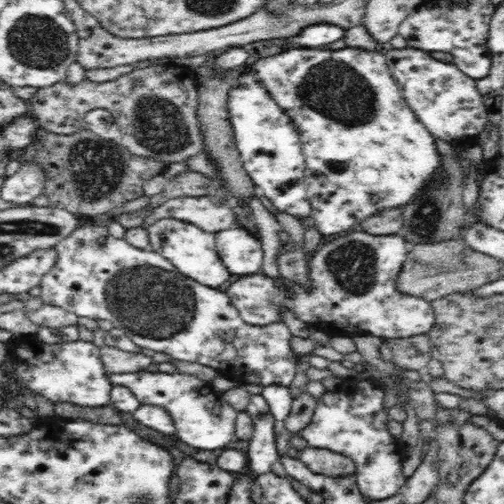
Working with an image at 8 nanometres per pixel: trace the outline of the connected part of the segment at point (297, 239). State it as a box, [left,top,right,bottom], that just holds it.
[274,212,311,286]

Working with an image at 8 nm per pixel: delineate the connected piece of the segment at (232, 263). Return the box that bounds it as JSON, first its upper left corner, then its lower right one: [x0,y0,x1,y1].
[215,226,264,276]

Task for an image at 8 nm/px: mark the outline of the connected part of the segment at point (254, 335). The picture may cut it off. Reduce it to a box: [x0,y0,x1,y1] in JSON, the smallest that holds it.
[39,224,298,387]

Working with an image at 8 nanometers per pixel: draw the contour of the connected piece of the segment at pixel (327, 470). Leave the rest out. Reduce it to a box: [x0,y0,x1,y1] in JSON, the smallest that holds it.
[299,447,356,477]

